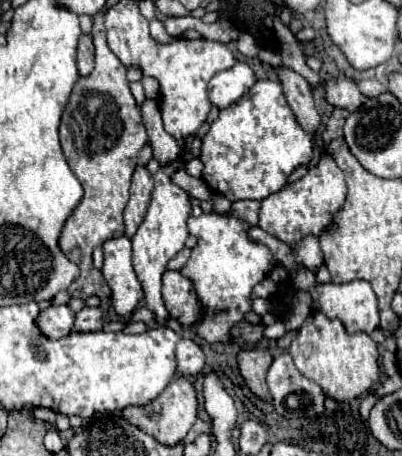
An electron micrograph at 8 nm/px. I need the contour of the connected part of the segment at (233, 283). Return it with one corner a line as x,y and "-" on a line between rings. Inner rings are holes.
203,213
199,217
189,217
187,227
189,233
199,241
181,273
193,281
197,295
209,293
209,297
199,295
203,307
207,307
209,313
205,315
205,321
197,323
197,333
209,343
227,343
229,325
233,325
233,321
243,321
245,313
251,311
251,289
273,269
273,255
269,249
265,249
265,245
255,245
249,241
243,223
229,215
-
245,289
249,289
249,293
245,293

